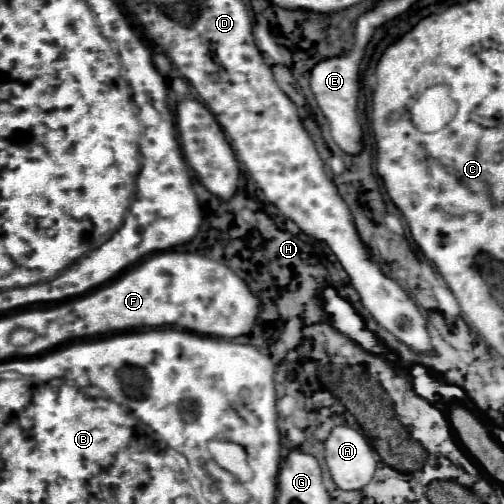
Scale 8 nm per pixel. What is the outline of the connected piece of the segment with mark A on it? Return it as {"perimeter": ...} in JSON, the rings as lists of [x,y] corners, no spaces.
{"perimeter":[[[338,425],[332,429],[330,437],[326,439],[326,465],[332,473],[334,483],[340,489],[346,491],[364,489],[376,471],[376,451],[358,429],[352,429],[348,425]]]}

